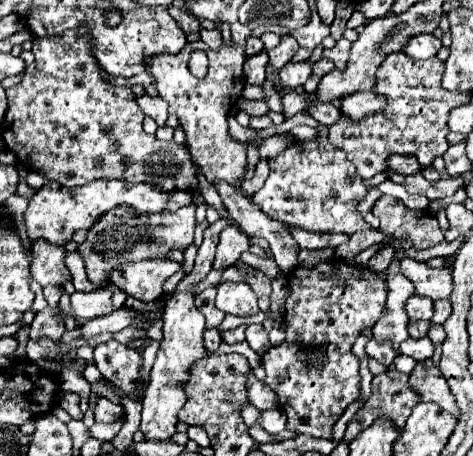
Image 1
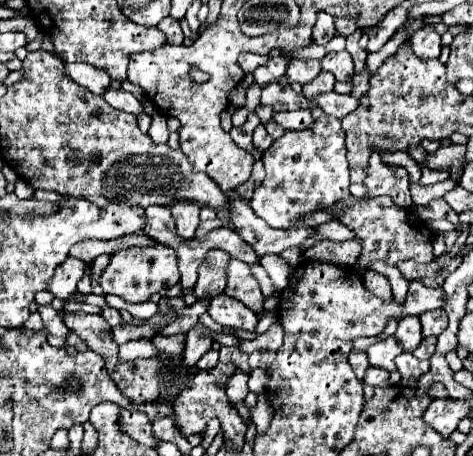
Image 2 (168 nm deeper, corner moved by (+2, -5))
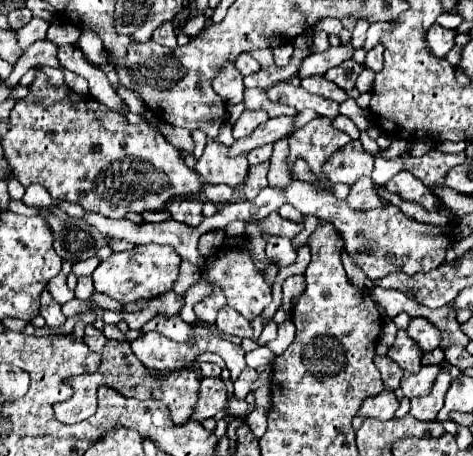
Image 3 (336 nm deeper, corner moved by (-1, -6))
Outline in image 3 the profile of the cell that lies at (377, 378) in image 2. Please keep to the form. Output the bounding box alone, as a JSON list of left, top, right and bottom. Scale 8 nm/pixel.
[357,392,399,420]

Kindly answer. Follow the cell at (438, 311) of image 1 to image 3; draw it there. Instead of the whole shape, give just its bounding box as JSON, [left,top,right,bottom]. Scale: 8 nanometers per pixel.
[407,318,441,352]

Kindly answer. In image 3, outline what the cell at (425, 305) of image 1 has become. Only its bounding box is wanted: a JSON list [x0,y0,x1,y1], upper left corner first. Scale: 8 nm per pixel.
[389,330,423,374]

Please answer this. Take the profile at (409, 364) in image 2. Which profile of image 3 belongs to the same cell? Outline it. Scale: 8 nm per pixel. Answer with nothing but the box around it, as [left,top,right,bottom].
[401,366,439,398]

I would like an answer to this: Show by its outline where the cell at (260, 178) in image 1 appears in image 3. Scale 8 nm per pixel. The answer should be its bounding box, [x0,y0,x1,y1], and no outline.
[243,162,269,200]

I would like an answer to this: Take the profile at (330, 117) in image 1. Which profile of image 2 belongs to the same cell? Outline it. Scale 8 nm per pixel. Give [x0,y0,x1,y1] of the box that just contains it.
[274,109,314,129]

